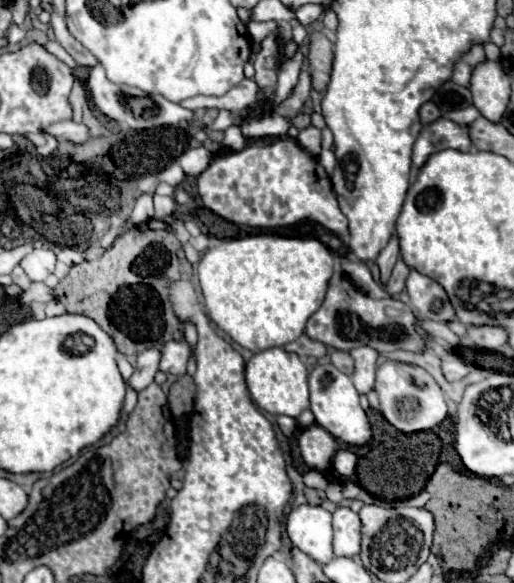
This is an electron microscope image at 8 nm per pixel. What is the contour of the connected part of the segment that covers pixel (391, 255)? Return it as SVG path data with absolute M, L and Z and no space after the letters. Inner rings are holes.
M393 235L391 241L389 241L389 245L387 245L387 247L379 253L379 257L377 257L377 265L379 265L379 269L381 269L381 285L387 283L389 275L391 275L391 271L393 271L393 265L395 265L395 261L399 259L399 255L401 255L401 251L399 251L399 237Z

